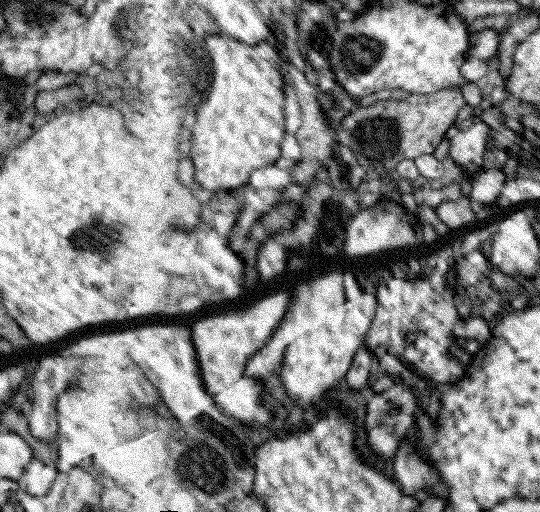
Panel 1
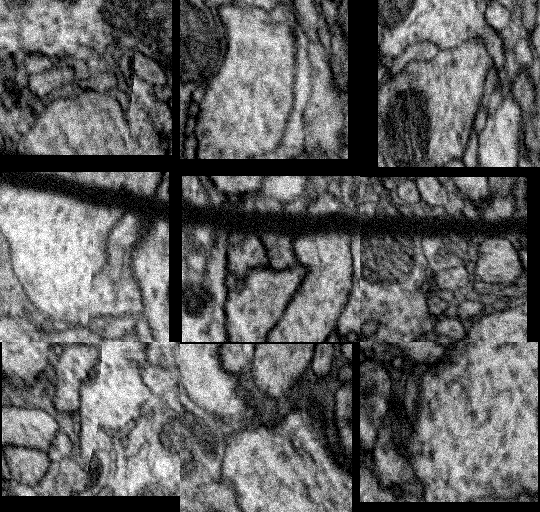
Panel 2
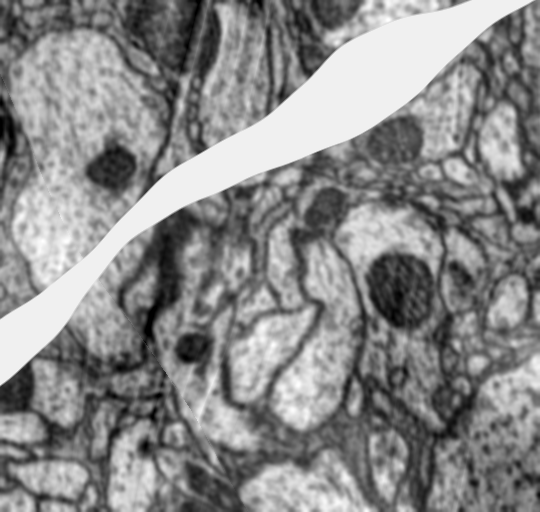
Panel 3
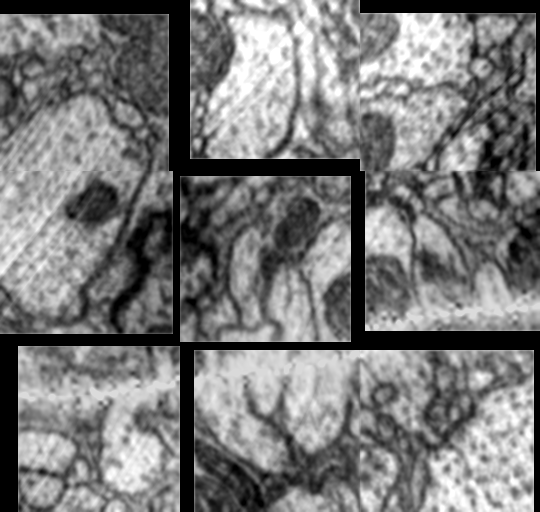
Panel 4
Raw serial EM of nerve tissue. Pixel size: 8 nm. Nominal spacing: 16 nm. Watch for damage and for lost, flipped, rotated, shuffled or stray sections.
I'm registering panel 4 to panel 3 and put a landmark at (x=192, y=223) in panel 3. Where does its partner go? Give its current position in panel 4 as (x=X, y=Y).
(x=152, y=213)

